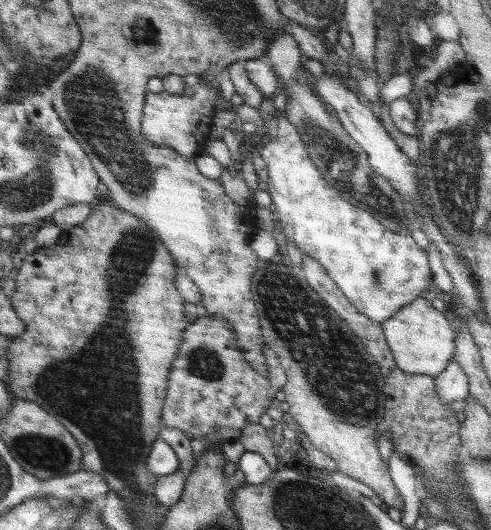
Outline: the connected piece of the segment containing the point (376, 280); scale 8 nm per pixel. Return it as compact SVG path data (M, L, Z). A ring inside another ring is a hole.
M278 115L273 136L258 151L268 169L268 190L278 227L304 255L313 257L366 317L383 322L421 297L431 283L427 251L408 232L388 231L367 211L354 207L332 187L309 158L288 118Z

